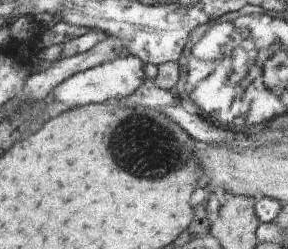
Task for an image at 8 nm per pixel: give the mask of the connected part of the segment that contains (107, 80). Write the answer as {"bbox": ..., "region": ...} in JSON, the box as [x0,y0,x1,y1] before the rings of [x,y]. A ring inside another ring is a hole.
{"bbox":[51,55,146,108],"region":[[[127,55],[114,61],[107,61],[92,69],[75,73],[72,77],[65,79],[60,85],[51,90],[51,100],[60,101],[69,105],[70,108],[78,108],[88,104],[101,104],[104,102],[115,102],[128,97],[142,85],[146,79],[144,63],[136,56]]]}

